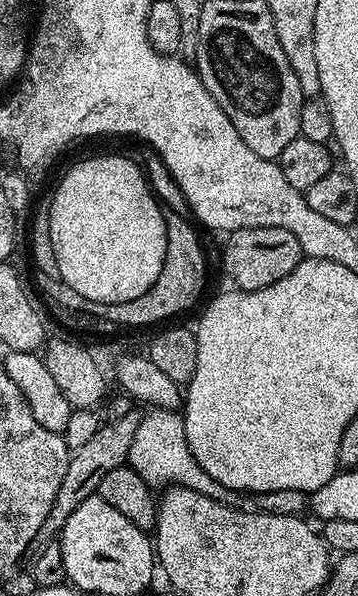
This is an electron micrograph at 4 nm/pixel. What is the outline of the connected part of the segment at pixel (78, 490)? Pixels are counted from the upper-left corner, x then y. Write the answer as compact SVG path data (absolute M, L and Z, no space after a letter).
M134 408L130 412L126 412L126 416L120 417L119 420L101 421L94 436L90 436L90 440L86 440L86 444L82 444L82 448L71 451L66 476L62 476L62 484L58 484L58 496L54 496L54 504L50 504L48 515L40 529L40 542L53 541L66 524L66 520L70 520L70 512L74 512L74 508L78 508L78 504L82 504L82 500L86 500L91 494L99 491L100 481L113 468L127 463L130 444L134 440L134 432L138 432L141 417L141 411Z

